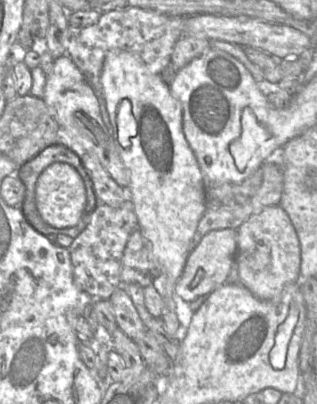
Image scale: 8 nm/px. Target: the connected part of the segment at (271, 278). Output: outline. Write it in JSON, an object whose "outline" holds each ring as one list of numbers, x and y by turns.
{"outline":[[267,206,252,214,237,229,236,265,239,283,257,298,270,301,290,283,300,282,301,250,297,233,285,210]]}

